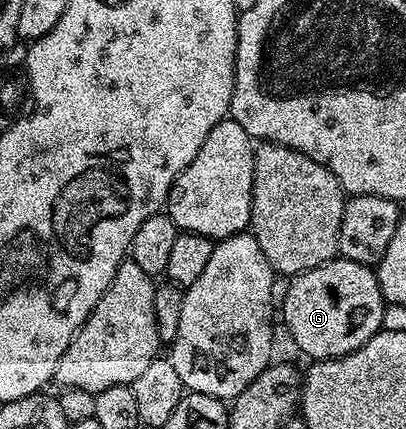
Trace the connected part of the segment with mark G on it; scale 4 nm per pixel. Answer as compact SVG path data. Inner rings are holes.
M336 256L317 268L294 275L288 282L291 283L288 284L287 295L283 298L283 322L287 325L296 348L301 353L308 354L308 359L340 358L361 348L361 344L365 344L372 336L380 333L385 303L372 267Z

